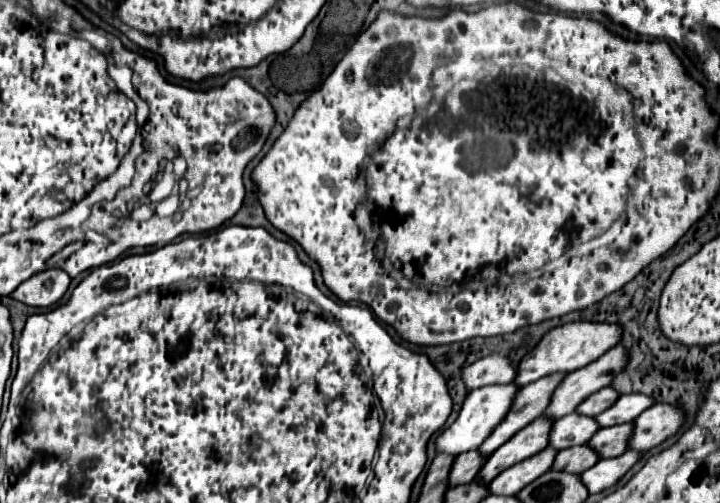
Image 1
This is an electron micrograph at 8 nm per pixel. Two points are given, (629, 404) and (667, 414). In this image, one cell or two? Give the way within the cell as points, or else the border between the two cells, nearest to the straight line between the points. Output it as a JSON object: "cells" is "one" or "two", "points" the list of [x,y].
{"cells":"two","points":[[634,422],[643,411],[655,405],[656,402]]}

